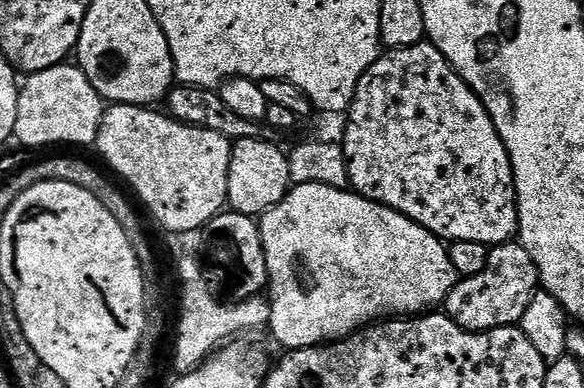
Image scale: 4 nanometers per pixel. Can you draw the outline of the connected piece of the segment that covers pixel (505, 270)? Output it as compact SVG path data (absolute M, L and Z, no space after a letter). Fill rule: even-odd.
M506 243L490 248L487 267L479 271L479 275L458 280L449 292L443 309L459 327L472 333L486 333L489 329L520 323L523 311L527 311L527 303L531 303L538 289L537 268L531 255L519 243Z

